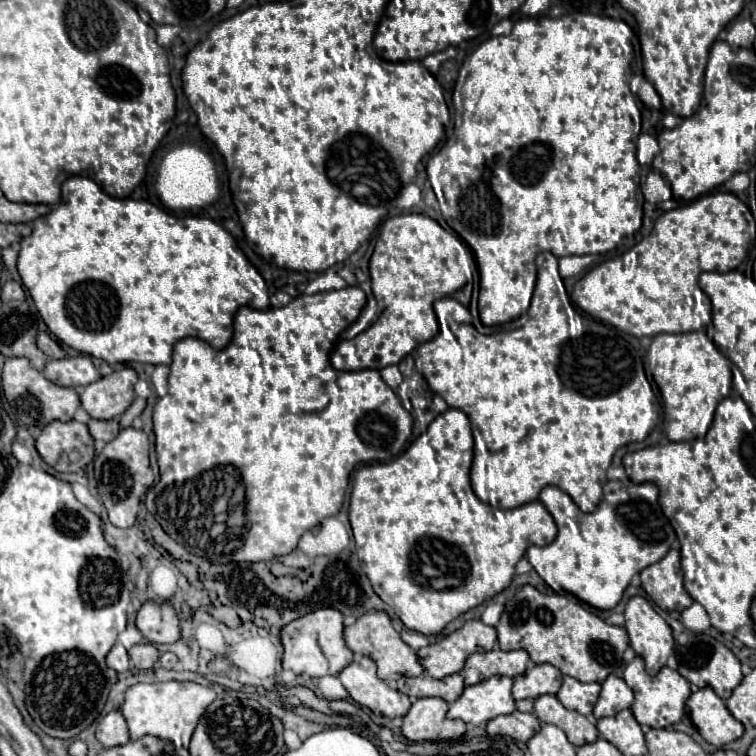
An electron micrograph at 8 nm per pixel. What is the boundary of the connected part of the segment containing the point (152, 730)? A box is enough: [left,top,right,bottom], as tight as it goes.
[121,682,217,746]

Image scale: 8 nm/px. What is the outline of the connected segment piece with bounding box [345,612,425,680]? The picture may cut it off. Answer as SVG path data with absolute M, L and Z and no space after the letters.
M373 612L373 614L363 614L357 618L353 626L345 628L345 642L347 646L361 656L369 656L375 660L377 676L381 680L397 680L399 676L421 676L425 670L419 662L419 656L415 650L411 650L399 636L399 632L391 626L391 620L385 612Z

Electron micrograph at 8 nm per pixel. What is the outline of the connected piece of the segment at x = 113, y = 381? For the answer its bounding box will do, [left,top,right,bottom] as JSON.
[81,368,137,420]

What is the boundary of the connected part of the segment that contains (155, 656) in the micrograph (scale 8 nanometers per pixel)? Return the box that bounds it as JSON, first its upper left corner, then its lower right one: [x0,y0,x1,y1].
[129,644,159,670]

